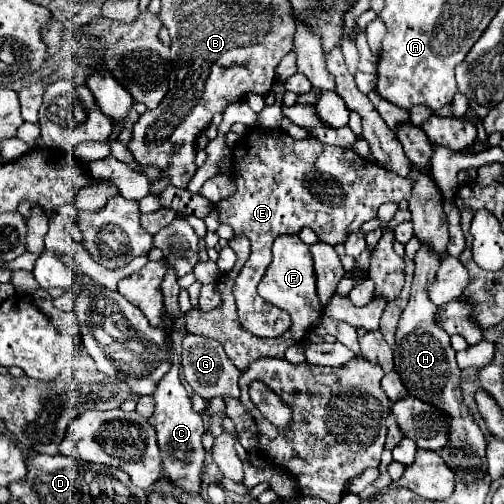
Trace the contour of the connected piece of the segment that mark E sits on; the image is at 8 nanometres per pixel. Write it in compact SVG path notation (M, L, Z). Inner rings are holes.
M252 127L236 141L232 149L232 171L234 171L236 191L228 199L220 201L216 205L216 211L218 211L220 223L228 223L236 235L244 235L252 243L252 255L242 267L240 275L236 277L234 297L236 297L236 307L238 307L238 317L242 327L258 337L280 337L292 325L290 315L286 311L264 301L256 291L256 285L264 277L264 271L268 269L268 263L272 259L270 249L276 235L300 233L302 227L310 227L318 235L318 239L324 243L330 243L330 245L344 243L352 231L360 229L366 221L376 217L378 207L382 203L390 203L390 201L400 203L402 199L408 199L410 187L412 187L412 181L384 169L382 165L376 165L364 157L358 157L352 149L324 145L318 139L296 141L282 129L264 129L264 127Z

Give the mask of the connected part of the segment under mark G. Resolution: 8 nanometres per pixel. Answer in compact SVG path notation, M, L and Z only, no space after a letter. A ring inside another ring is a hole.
M190 333L184 335L180 357L182 357L184 379L194 389L194 393L202 395L204 399L212 399L216 395L230 395L230 397L236 397L236 399L240 397L240 387L238 387L240 371L234 367L234 363L226 357L224 349L214 339L190 335Z

